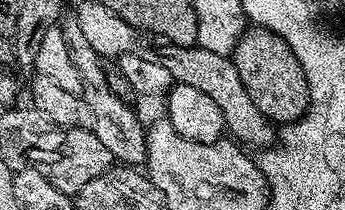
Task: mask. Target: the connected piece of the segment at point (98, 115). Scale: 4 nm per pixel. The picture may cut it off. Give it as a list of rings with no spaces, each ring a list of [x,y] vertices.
[[[77,20],[68,21],[61,26],[61,30],[68,43],[68,51],[72,51],[72,63],[76,63],[76,71],[80,71],[82,84],[80,96],[92,110],[92,132],[96,135],[96,139],[100,139],[100,143],[104,143],[104,147],[108,147],[115,162],[126,167],[145,166],[147,126],[142,125],[141,119],[134,114],[135,106],[131,102],[122,101],[114,94],[112,87],[108,87],[103,58],[99,57],[96,51],[92,51],[92,46],[88,43],[88,39],[84,39],[84,31],[80,31]]]

